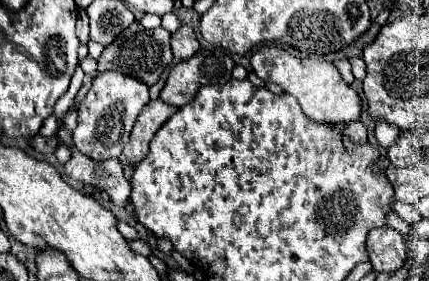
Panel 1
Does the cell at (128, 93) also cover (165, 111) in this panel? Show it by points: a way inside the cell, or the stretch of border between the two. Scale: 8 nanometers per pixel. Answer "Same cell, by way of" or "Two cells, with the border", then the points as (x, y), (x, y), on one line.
Two cells, with the border (123, 154), (124, 148), (129, 144), (133, 125), (135, 125), (137, 117), (139, 117), (143, 107), (150, 99)

